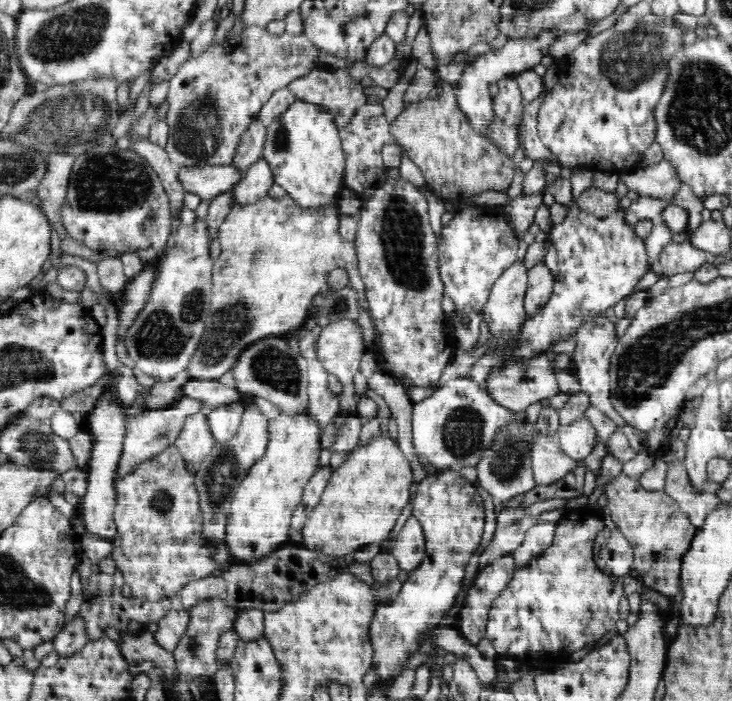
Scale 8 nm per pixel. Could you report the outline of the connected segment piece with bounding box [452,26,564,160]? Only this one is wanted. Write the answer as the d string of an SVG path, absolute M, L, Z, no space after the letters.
M548 26L548 28L540 28L538 32L532 32L528 36L510 37L502 48L490 49L485 54L476 56L470 64L464 66L462 76L453 86L452 95L456 98L458 109L466 115L472 129L480 137L488 139L492 145L498 146L501 154L509 160L511 160L511 157L506 153L505 146L499 144L499 134L495 134L497 126L501 123L495 109L495 90L506 76L516 76L517 73L533 69L536 64L540 63L540 59L548 53L548 48L560 38L560 35L564 35L564 32L561 32L557 26Z

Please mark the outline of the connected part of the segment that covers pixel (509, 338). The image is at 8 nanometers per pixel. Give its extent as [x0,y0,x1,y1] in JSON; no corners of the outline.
[462,175,650,396]

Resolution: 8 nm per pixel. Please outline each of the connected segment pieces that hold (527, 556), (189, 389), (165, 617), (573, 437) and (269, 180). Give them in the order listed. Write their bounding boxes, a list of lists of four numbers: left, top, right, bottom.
[[512,521,555,566],[181,378,240,407],[155,610,191,654],[554,417,596,461],[236,156,276,203]]

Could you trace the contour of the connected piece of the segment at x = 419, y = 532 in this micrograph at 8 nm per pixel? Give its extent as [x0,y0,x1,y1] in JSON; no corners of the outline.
[390,514,426,572]

